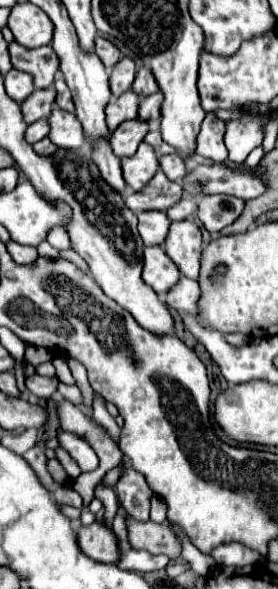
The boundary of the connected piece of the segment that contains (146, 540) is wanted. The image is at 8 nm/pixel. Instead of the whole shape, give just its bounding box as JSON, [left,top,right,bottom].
[117,506,181,560]

